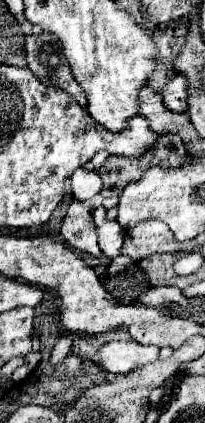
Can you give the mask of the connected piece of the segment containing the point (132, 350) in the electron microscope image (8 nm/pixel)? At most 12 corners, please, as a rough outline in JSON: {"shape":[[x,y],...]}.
{"shape":[[137,341],[101,345],[93,359],[109,373],[153,363],[159,349]]}

